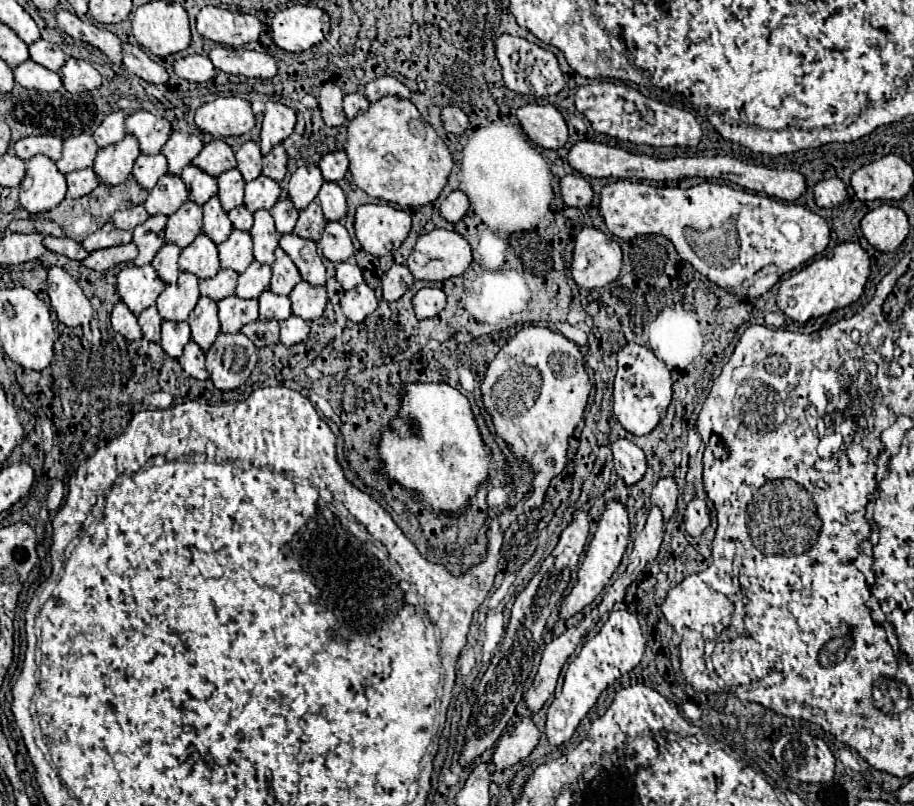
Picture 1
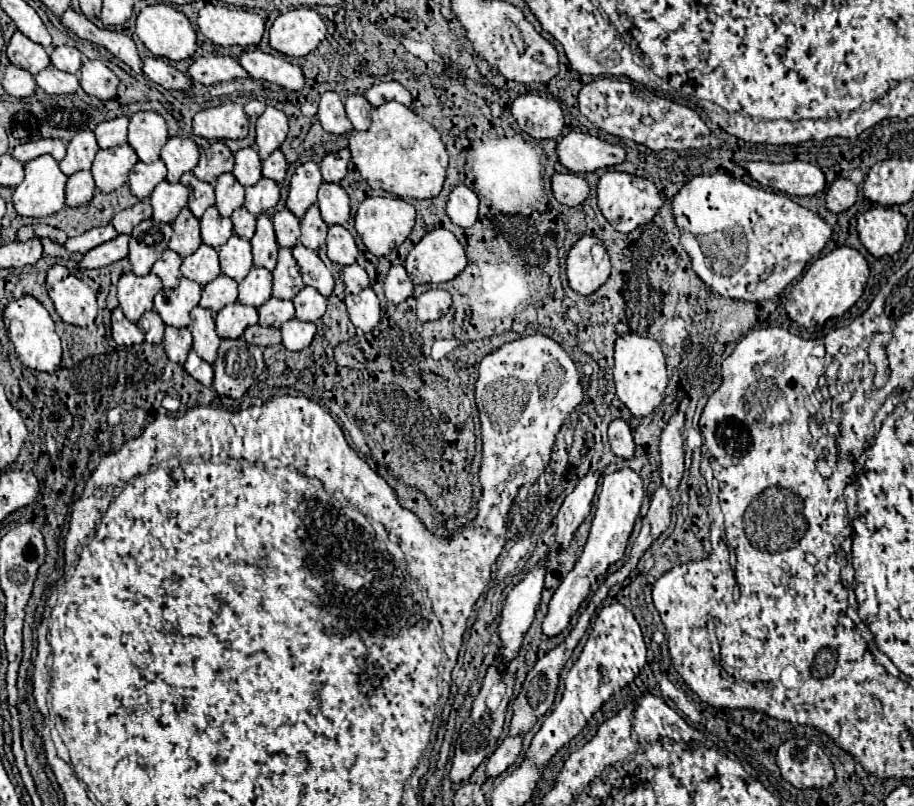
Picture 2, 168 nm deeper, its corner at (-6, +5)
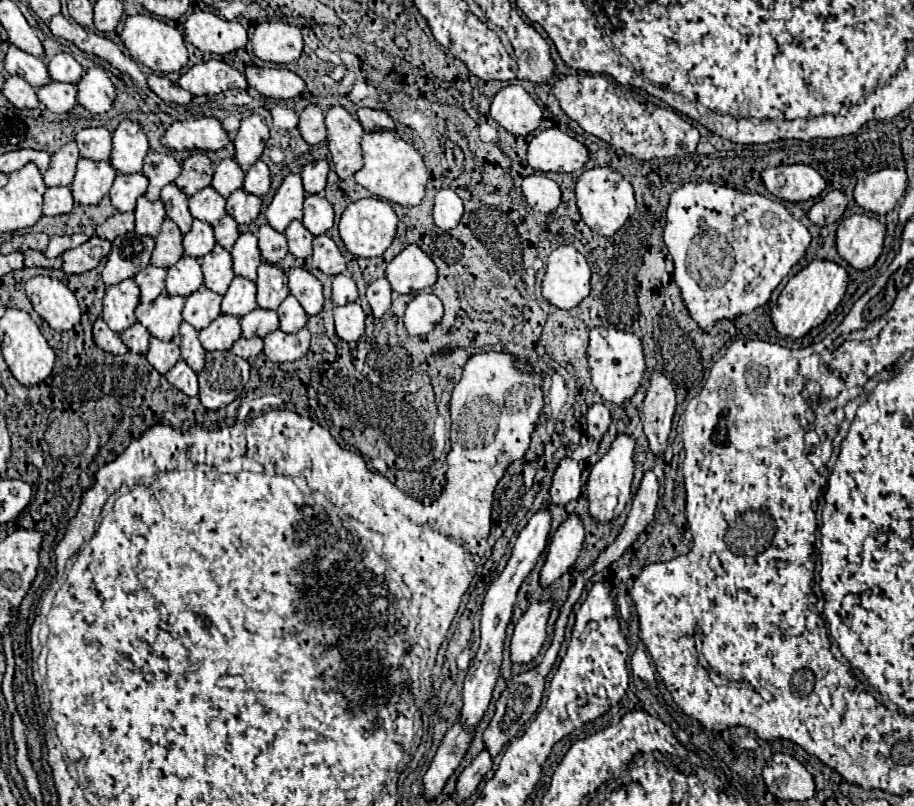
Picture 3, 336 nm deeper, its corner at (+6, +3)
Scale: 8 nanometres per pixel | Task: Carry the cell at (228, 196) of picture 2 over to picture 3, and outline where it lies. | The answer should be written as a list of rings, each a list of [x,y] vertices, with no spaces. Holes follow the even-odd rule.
[[[210,185],[200,189],[196,195],[190,197],[192,217],[196,217],[200,221],[206,221],[210,225],[216,225],[226,215],[224,205],[226,205],[226,199]]]

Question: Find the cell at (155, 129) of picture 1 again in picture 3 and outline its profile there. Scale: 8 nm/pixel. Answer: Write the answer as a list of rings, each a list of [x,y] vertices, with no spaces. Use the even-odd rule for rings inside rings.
[[[124,119],[114,131],[114,149],[110,163],[120,173],[138,173],[142,171],[142,161],[148,153],[148,137],[140,123]]]

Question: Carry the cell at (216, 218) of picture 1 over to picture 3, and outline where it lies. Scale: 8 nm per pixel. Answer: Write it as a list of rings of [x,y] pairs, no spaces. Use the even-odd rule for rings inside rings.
[[[194,219],[192,223],[192,229],[184,235],[184,251],[190,255],[190,257],[204,257],[206,253],[212,251],[216,239],[214,239],[214,229],[200,221],[200,219]]]

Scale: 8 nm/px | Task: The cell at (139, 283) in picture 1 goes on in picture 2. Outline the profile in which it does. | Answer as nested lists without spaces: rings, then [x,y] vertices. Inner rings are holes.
[[[134,273],[122,275],[118,281],[118,301],[124,315],[136,323],[142,313],[152,309],[154,295],[162,289],[162,283],[156,275],[138,277]]]

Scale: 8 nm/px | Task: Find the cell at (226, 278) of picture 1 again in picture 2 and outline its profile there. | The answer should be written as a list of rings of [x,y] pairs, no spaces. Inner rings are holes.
[[[218,275],[214,281],[210,281],[208,285],[202,287],[202,299],[200,299],[200,307],[210,309],[212,313],[218,313],[222,307],[230,305],[236,301],[238,297],[238,289],[236,289],[236,281],[226,277],[226,275]]]

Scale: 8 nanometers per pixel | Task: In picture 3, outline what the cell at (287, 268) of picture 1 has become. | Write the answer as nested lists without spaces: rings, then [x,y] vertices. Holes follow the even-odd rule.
[[[262,261],[258,267],[258,307],[262,309],[278,309],[278,305],[290,295],[286,273],[272,263]]]

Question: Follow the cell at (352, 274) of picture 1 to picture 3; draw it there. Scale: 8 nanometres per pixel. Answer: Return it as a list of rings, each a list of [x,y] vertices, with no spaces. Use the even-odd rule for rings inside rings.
[[[346,273],[334,275],[334,279],[332,279],[332,301],[334,301],[334,305],[346,305],[348,301],[356,301],[356,299],[358,299],[358,289],[356,289],[354,279]]]

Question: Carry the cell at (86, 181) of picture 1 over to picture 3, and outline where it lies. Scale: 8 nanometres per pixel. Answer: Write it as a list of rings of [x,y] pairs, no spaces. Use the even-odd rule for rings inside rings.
[[[50,187],[44,193],[44,215],[70,213],[74,207],[74,197],[68,187]]]

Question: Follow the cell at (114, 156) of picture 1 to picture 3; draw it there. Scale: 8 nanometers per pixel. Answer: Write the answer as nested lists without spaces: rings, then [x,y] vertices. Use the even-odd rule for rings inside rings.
[[[78,159],[76,177],[70,185],[74,201],[82,205],[96,205],[104,195],[108,195],[112,183],[116,179],[116,169],[110,161],[92,161]]]

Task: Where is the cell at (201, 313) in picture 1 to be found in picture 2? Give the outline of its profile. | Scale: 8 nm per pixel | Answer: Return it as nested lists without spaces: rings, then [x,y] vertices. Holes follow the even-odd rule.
[[[196,307],[190,317],[192,317],[192,323],[188,329],[192,331],[192,339],[194,339],[192,349],[206,363],[214,363],[216,351],[220,345],[220,337],[214,331],[214,313],[204,307]]]

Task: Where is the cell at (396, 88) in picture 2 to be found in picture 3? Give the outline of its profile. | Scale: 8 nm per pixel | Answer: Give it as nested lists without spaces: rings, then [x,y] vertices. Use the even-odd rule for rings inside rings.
[[[360,107],[356,111],[358,115],[358,121],[362,123],[362,127],[368,131],[368,129],[374,129],[374,127],[386,127],[386,129],[392,129],[396,123],[394,119],[390,117],[388,111],[384,109],[370,109],[370,107]]]

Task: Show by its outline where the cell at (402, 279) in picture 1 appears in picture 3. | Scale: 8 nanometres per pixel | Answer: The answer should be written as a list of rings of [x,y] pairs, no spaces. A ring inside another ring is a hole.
[[[380,277],[380,279],[372,281],[368,285],[366,299],[368,299],[370,307],[372,307],[374,317],[382,317],[390,309],[390,305],[392,305],[392,287],[390,287],[388,279]]]

